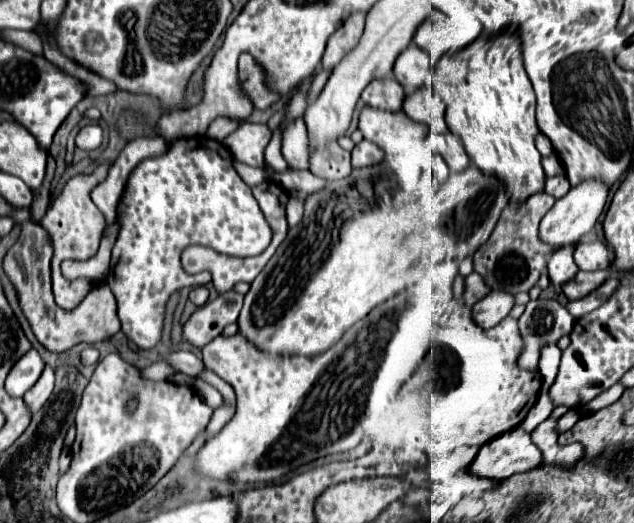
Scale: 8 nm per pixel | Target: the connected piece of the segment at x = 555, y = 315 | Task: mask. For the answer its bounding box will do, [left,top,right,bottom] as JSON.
[517,300,573,372]

